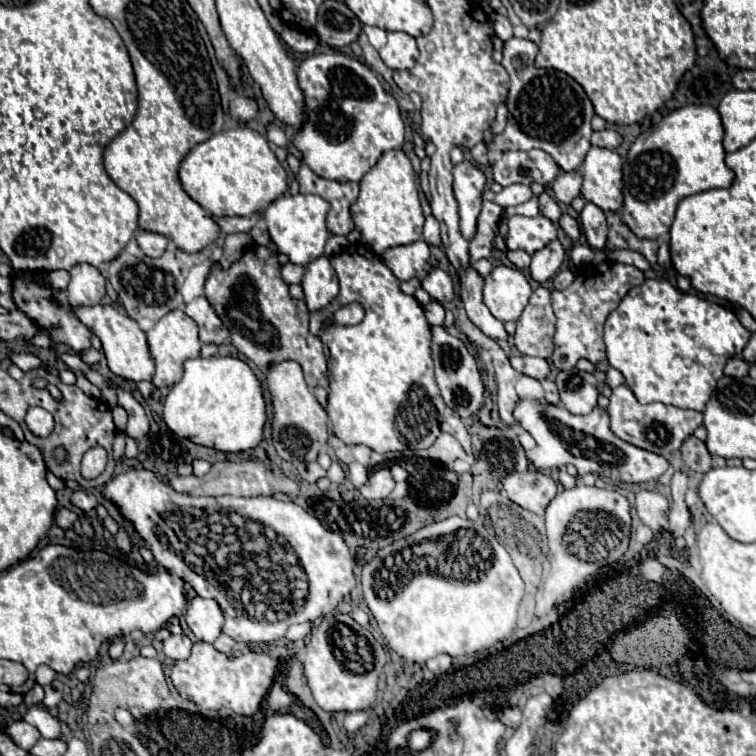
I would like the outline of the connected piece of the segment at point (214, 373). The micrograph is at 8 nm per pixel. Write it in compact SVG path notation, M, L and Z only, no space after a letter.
M212 356L188 360L182 380L166 396L164 422L174 434L200 446L222 452L252 450L262 442L266 424L266 400L260 380L240 358Z

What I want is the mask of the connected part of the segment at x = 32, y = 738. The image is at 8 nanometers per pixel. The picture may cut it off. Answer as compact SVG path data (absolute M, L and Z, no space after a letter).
M16 720L12 722L8 728L6 728L6 734L24 750L30 750L38 740L40 740L40 734L34 726L30 726L28 722L24 720Z

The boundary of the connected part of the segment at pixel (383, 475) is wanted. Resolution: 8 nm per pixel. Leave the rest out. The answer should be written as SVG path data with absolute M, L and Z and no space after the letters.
M380 468L376 472L370 474L368 482L364 486L360 486L360 494L368 500L380 500L380 498L388 498L388 494L394 490L394 480L388 472L388 468Z

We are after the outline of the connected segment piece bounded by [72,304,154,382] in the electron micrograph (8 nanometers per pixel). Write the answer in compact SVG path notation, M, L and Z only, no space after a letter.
M80 306L72 310L74 316L88 328L92 334L96 334L102 342L102 350L108 360L108 368L126 380L152 380L154 378L154 360L150 358L150 348L146 342L146 334L140 330L140 326L114 306Z

